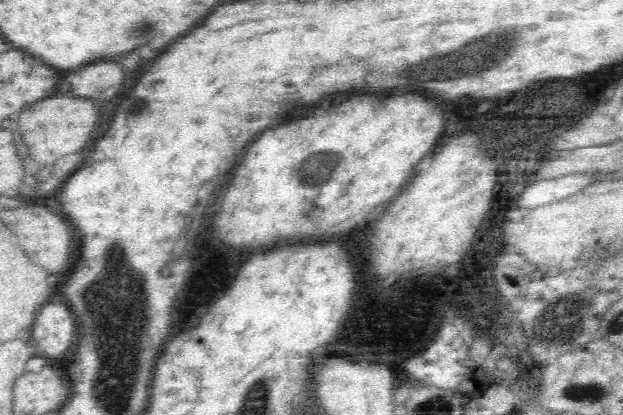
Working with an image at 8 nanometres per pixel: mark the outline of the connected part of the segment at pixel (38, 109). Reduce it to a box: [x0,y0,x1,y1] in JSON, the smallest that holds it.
[17,93,98,163]

